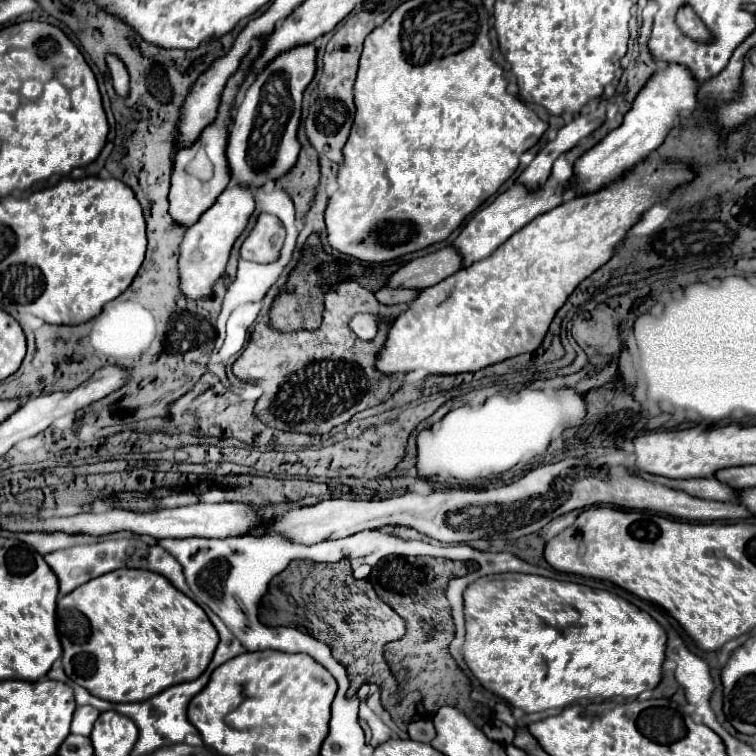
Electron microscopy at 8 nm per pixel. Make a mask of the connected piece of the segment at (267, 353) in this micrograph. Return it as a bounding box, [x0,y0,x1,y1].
[233,280,407,434]

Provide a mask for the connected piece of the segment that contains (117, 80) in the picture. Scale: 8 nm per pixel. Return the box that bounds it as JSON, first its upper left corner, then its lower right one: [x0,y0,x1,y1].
[105,54,129,96]

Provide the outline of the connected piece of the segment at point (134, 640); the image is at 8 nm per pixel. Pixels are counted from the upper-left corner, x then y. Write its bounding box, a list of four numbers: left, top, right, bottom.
[57,568,219,702]

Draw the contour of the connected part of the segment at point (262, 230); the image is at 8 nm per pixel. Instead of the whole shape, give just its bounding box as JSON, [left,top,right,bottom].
[241,214,285,264]

